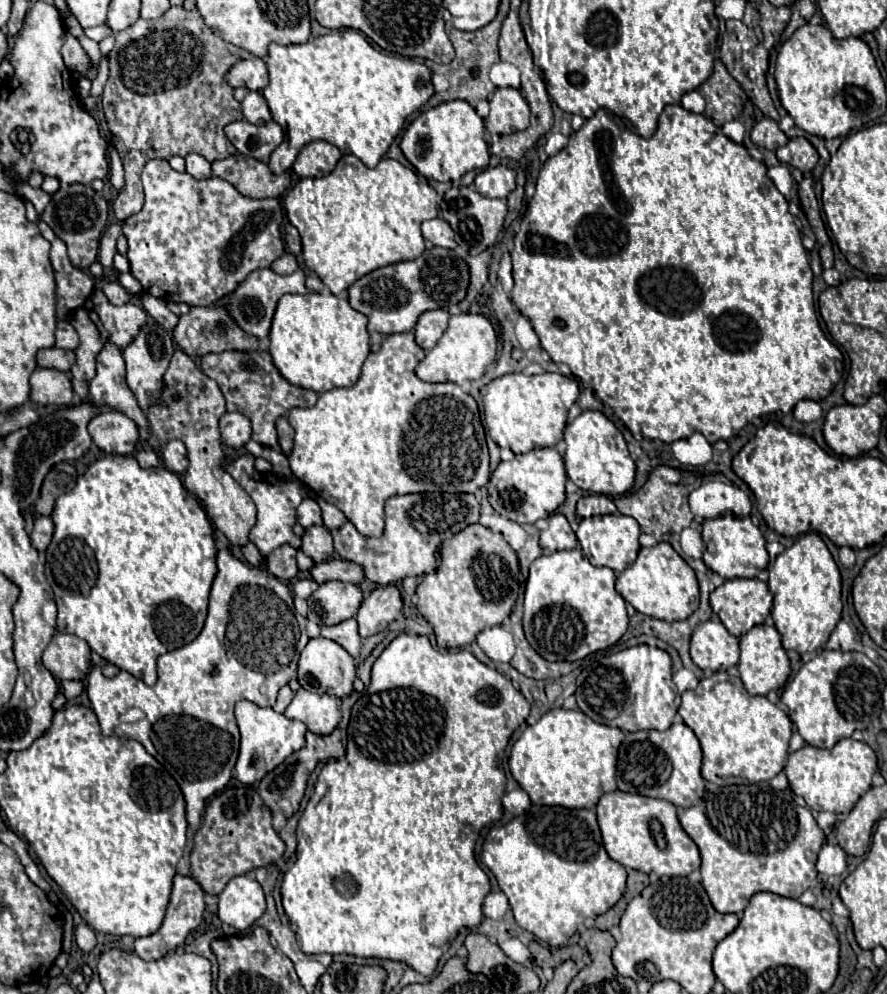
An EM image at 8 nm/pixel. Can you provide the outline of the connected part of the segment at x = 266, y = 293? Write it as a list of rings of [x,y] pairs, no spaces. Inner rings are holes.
[[[261,268],[261,270],[255,270],[251,272],[239,286],[235,292],[231,292],[229,296],[223,298],[223,304],[229,312],[229,316],[233,318],[233,322],[247,334],[263,340],[269,336],[269,328],[271,328],[271,322],[273,322],[273,314],[275,314],[275,306],[279,302],[279,298],[283,294],[307,294],[307,288],[305,288],[305,274],[303,270],[295,270],[293,274],[287,274],[287,276],[281,276],[281,274],[275,274],[273,270],[269,268]]]

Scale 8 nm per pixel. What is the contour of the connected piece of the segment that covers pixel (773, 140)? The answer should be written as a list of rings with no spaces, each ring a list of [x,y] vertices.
[[[763,118],[759,120],[753,130],[751,130],[751,140],[765,148],[765,150],[777,150],[779,146],[785,146],[789,142],[789,138],[779,130],[777,122],[771,118]]]

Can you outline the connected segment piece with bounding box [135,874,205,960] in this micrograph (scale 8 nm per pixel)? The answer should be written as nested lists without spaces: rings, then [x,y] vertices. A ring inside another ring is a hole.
[[[177,874],[175,880],[173,880],[173,892],[171,892],[171,900],[169,900],[169,906],[167,906],[167,914],[165,914],[165,920],[161,924],[161,928],[151,934],[151,936],[145,936],[145,938],[137,938],[135,940],[135,952],[143,958],[143,960],[157,960],[161,956],[165,956],[167,952],[175,950],[177,946],[181,946],[185,942],[185,938],[189,936],[191,930],[195,930],[201,920],[203,920],[203,910],[205,910],[205,902],[203,902],[203,890],[201,886],[185,876],[185,874]]]

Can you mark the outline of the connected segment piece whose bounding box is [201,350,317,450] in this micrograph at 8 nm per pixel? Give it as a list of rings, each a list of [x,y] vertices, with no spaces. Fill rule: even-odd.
[[[229,350],[219,354],[205,354],[201,358],[201,370],[219,384],[227,400],[227,412],[241,412],[243,416],[247,416],[253,426],[253,440],[273,450],[279,450],[275,422],[295,406],[307,408],[317,402],[315,392],[293,386],[281,376],[267,350],[251,350],[251,352]]]

